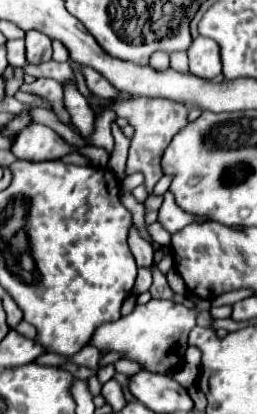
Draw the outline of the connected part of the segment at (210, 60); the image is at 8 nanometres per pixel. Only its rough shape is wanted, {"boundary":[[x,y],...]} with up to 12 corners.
{"boundary":[[196,37],[188,49],[190,73],[214,79],[222,73],[220,47]]}

